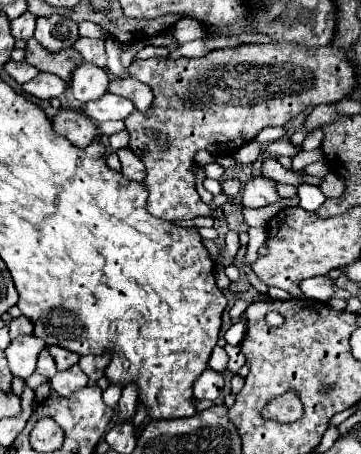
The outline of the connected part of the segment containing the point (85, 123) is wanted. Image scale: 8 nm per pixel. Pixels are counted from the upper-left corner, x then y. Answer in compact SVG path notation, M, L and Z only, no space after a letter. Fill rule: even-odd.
M62 109L54 121L54 131L66 139L72 141L76 147L88 147L92 141L96 141L102 133L98 127L94 127L94 121L90 121L84 113L80 111L70 111Z

